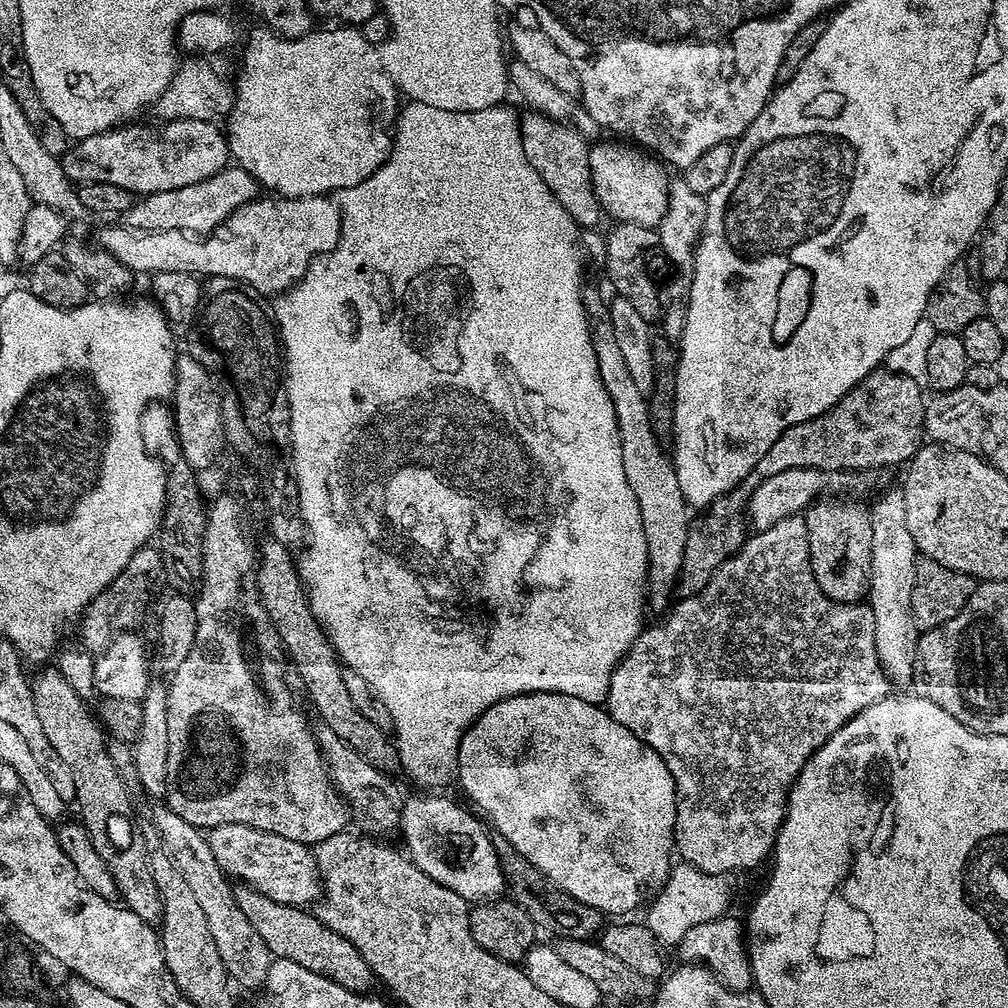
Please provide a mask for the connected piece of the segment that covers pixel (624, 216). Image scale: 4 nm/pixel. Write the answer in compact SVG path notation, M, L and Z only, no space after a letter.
M624 142L618 143L622 144L591 145L588 165L592 171L592 187L596 190L596 200L607 215L609 212L613 216L613 221L655 229L668 212L670 176L664 173L665 165L647 151Z

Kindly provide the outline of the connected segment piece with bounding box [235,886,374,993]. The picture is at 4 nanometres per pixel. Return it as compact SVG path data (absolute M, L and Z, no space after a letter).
M247 886L237 887L235 898L238 909L249 919L253 930L261 935L273 957L298 962L298 966L306 966L306 970L314 970L314 974L322 974L351 992L367 993L371 989L368 987L374 984L374 977L360 951L342 938L342 934L322 923L319 915L312 913L311 916L308 913L311 911L295 904L274 902Z

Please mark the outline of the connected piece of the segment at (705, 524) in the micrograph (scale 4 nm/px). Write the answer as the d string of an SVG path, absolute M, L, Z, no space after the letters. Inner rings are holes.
M755 475L747 476L743 486L718 497L707 511L697 515L700 516L697 520L695 517L689 523L684 547L684 567L680 569L678 581L681 597L695 596L696 593L702 591L706 582L710 582L710 578L720 569L724 561L729 560L744 545L746 531L744 532L745 521L742 519L742 513L748 506L749 490L754 489L757 483ZM740 516L742 521L740 521Z

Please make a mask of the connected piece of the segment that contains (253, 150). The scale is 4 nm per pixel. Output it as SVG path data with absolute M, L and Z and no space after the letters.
M332 26L329 32L313 30L307 36L299 39L300 52L292 52L293 45L288 42L281 43L280 48L280 76L272 76L269 80L258 80L253 86L242 89L234 96L234 103L227 113L228 128L226 127L226 139L231 159L241 168L245 168L251 175L255 176L261 185L273 188L275 195L280 198L291 198L294 196L323 196L325 194L339 194L345 188L353 188L354 185L362 183L368 176L384 165L392 150L393 133L390 129L395 125L398 115L398 93L392 87L392 80L380 67L380 53L377 45L368 41L363 36L361 29L356 26Z

